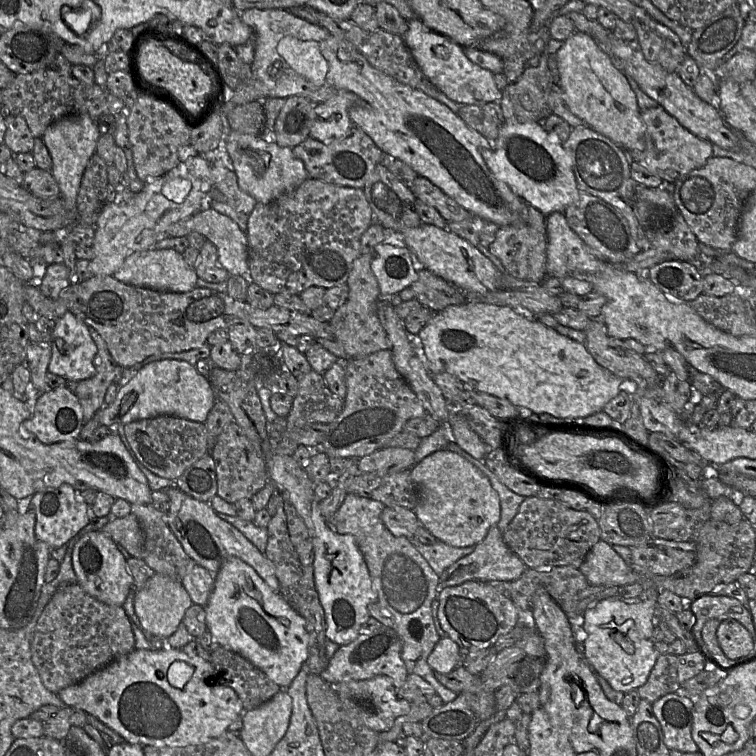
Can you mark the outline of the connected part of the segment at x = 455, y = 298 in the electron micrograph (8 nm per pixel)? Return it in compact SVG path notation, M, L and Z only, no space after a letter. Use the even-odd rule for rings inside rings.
M419 269L418 279L410 288L414 291L415 298L434 312L441 311L451 305L465 303L461 289L427 269Z

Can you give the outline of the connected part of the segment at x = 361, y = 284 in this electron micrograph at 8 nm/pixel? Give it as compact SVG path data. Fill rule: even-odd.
M361 254L354 261L346 283L349 287L348 299L335 310L332 319L329 321L334 338L342 344L349 359L391 349L391 343L377 314L377 304L380 297L383 296L371 269L372 257L371 254Z

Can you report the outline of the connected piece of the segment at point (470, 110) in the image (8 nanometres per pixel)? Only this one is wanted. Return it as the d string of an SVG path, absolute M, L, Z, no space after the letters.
M500 103L461 105L457 115L491 142L497 138L505 122Z

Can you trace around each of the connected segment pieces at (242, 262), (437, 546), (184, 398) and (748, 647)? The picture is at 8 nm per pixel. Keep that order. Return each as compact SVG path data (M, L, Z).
M214 209L201 210L179 221L167 230L168 237L186 237L192 232L202 234L218 251L220 264L232 276L249 271L248 238L236 222Z
M347 493L327 523L334 532L351 534L355 538L378 594L377 601L369 606L369 614L392 628L400 637L401 657L408 674L416 674L431 684L446 704L455 700L458 694L441 684L427 663L428 656L440 640L433 623L431 604L439 593L439 576L455 562L471 554L475 546L459 548L439 540L426 545L416 538L395 536L381 520L385 507L378 500Z
M183 360L153 361L134 373L128 381L120 384L116 399L95 414L100 424L110 429L117 429L118 426L132 421L163 415L205 423L217 399L208 378L196 367Z
M735 619L720 623L717 639L725 656L734 661L750 656L754 651L754 641L749 631Z

